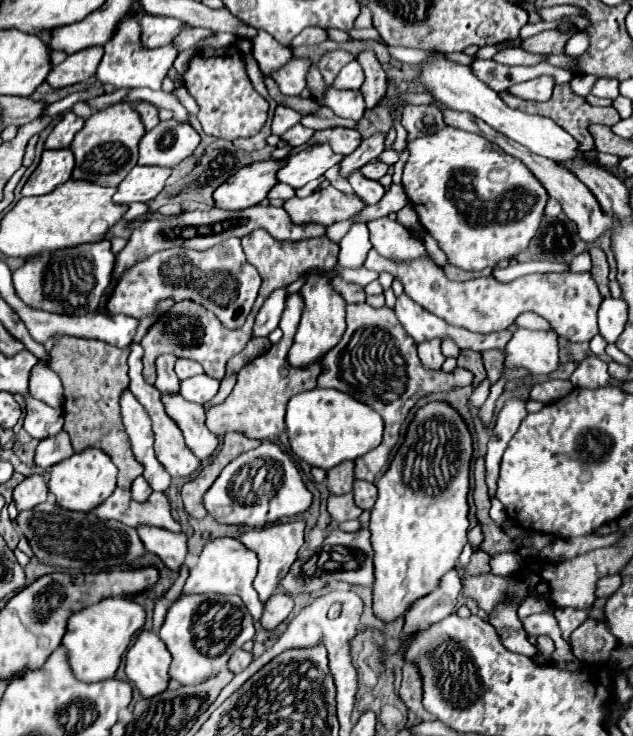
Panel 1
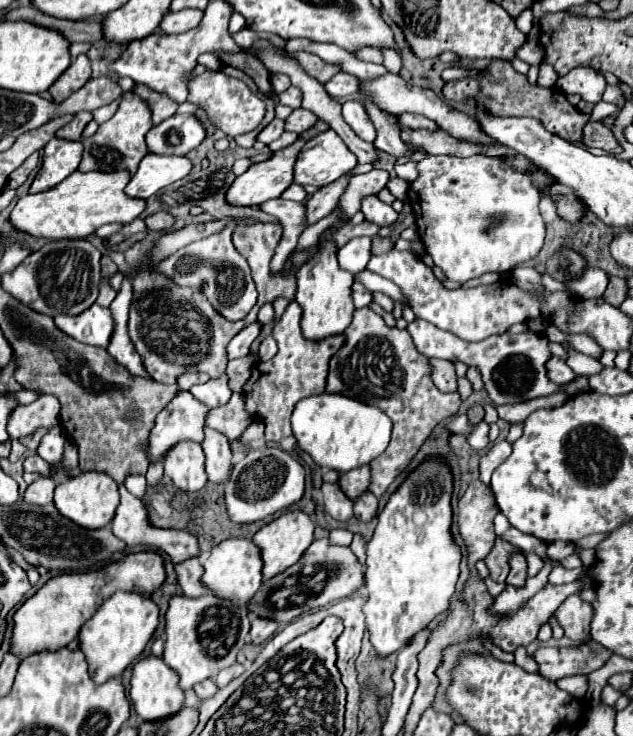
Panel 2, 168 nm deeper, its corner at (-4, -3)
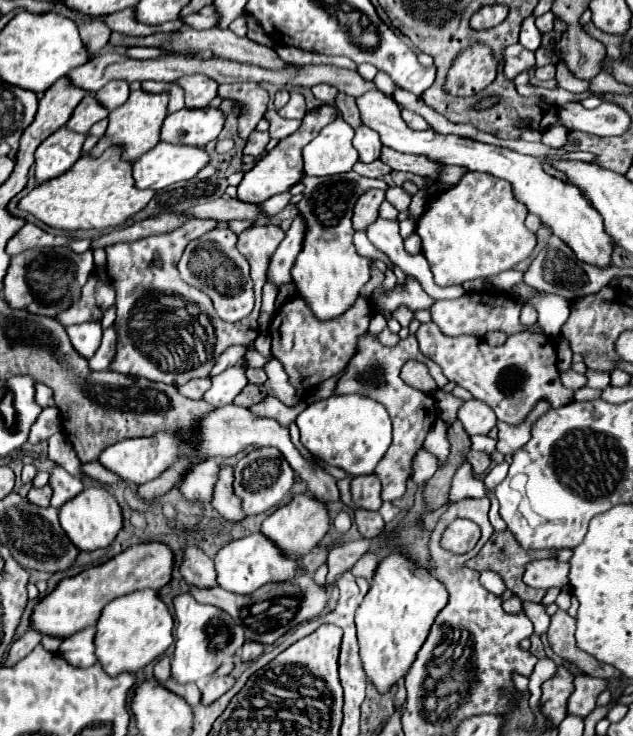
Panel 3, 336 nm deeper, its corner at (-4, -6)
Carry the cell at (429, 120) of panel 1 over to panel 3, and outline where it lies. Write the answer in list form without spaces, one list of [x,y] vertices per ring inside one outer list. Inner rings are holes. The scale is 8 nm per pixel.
[[[403,110],[403,120],[407,122],[407,126],[411,128],[411,130],[427,130],[427,128],[431,128],[427,122],[425,122],[425,118],[421,118],[419,114],[415,114],[415,112],[411,112],[411,110]]]

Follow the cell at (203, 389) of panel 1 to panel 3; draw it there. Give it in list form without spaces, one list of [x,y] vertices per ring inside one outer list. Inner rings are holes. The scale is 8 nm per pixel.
[[[233,366],[233,368],[227,368],[223,374],[211,378],[213,384],[211,388],[207,390],[207,396],[205,396],[205,402],[209,402],[211,406],[219,408],[219,406],[225,406],[225,404],[231,404],[235,400],[235,396],[247,386],[247,374],[245,374],[245,368],[243,366]]]

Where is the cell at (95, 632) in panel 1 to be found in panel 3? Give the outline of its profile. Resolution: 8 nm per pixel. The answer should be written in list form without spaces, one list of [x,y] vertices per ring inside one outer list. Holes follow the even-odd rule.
[[[137,590],[133,594],[111,600],[97,622],[95,654],[103,670],[111,676],[121,672],[137,672],[149,662],[157,660],[173,644],[173,618],[165,602],[155,590]]]

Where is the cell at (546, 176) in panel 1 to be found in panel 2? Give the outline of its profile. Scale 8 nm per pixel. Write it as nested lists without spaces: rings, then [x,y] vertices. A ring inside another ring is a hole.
[[[385,75],[381,79],[375,79],[375,81],[361,81],[361,95],[367,95],[371,97],[381,109],[385,111],[391,111],[393,115],[403,115],[403,113],[421,113],[429,119],[433,119],[439,129],[447,131],[449,135],[453,135],[455,139],[463,139],[463,141],[469,141],[469,143],[479,143],[479,145],[495,145],[495,139],[491,139],[481,127],[479,123],[469,117],[467,113],[461,113],[457,109],[453,109],[449,103],[445,103],[439,95],[435,95],[431,89],[423,89],[423,87],[415,87],[411,83],[407,83],[401,75]]]

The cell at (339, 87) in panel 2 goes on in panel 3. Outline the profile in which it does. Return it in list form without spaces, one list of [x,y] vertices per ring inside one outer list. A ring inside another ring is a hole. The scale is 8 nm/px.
[[[317,84],[317,86],[311,88],[311,92],[313,92],[313,96],[315,96],[317,100],[329,104],[329,102],[333,102],[333,98],[335,98],[335,94],[337,94],[337,88],[327,86],[327,84]]]

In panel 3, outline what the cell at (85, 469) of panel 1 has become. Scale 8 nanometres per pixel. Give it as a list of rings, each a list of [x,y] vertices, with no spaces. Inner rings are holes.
[[[87,488],[81,494],[77,494],[75,500],[59,508],[59,520],[67,538],[79,552],[93,552],[93,550],[111,546],[115,536],[123,528],[121,506],[113,498],[113,494],[109,494],[105,488]]]

